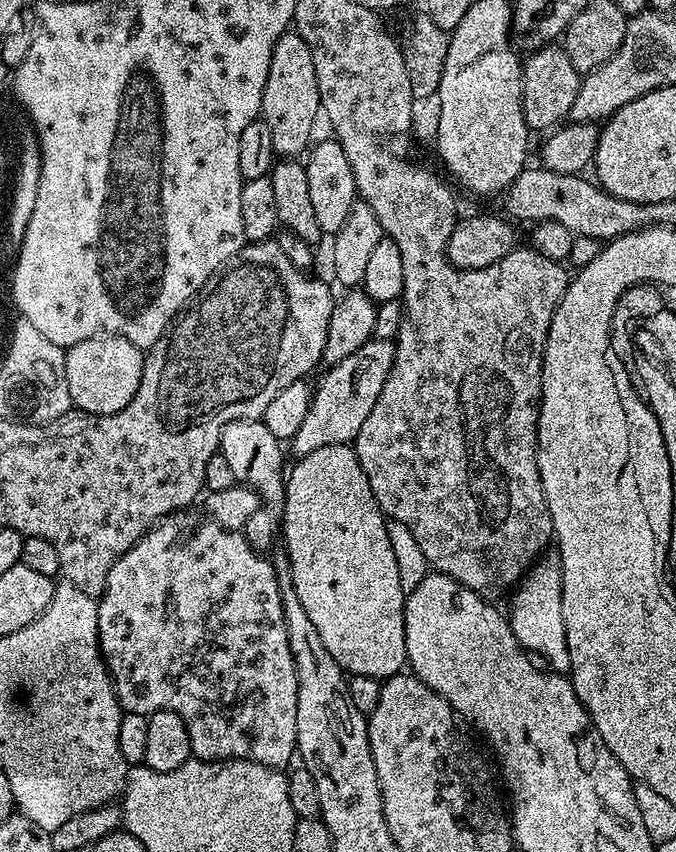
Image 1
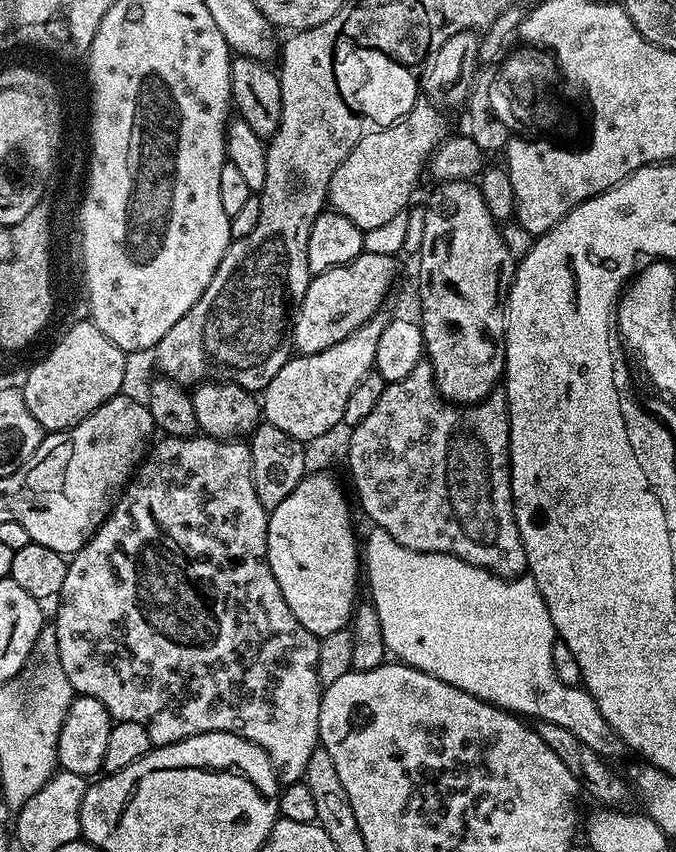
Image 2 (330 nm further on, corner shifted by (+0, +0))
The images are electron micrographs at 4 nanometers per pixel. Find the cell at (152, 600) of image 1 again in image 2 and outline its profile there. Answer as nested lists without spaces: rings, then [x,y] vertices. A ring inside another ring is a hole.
[[[203,434],[195,436],[164,436],[160,438],[160,441],[158,440],[151,445],[146,459],[141,463],[135,475],[133,475],[128,487],[121,492],[120,499],[116,501],[111,514],[106,517],[102,527],[88,539],[87,546],[82,550],[78,550],[68,560],[66,582],[62,582],[62,590],[58,597],[60,605],[56,608],[56,621],[54,621],[56,649],[58,650],[58,658],[60,659],[62,670],[70,682],[73,693],[89,696],[90,698],[98,698],[98,702],[102,702],[102,706],[106,706],[106,710],[111,714],[113,721],[125,720],[126,722],[138,722],[138,726],[146,726],[146,734],[150,734],[150,742],[153,746],[182,742],[186,738],[197,736],[198,734],[229,732],[235,736],[246,738],[250,742],[262,746],[262,750],[266,750],[266,754],[276,771],[276,779],[280,781],[281,785],[299,784],[303,781],[306,774],[306,764],[310,762],[310,754],[314,754],[314,750],[320,743],[320,731],[318,730],[318,714],[320,713],[320,698],[322,695],[322,685],[320,683],[320,675],[318,674],[318,650],[320,649],[320,642],[317,636],[310,634],[310,630],[306,630],[306,626],[302,626],[302,622],[298,622],[298,618],[294,618],[294,614],[290,611],[290,606],[286,606],[286,598],[282,598],[282,590],[278,590],[278,582],[268,565],[268,547],[266,546],[268,512],[262,506],[262,502],[258,502],[258,494],[254,494],[252,449],[244,442],[225,442],[223,440],[216,440],[213,436],[205,436]]]

